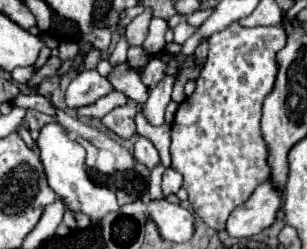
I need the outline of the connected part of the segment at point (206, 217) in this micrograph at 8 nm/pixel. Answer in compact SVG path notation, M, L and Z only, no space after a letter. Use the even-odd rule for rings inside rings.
M237 22L209 38L207 62L197 78L197 88L187 96L175 114L171 126L171 166L183 174L183 188L197 216L213 230L225 230L229 214L249 200L251 192L269 180L271 168L267 164L269 148L261 136L261 108L265 96L273 90L279 64L275 60L279 48L287 44L283 26L255 26L243 28Z

